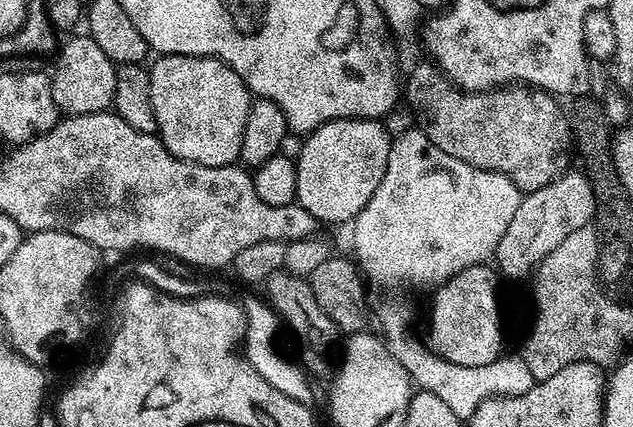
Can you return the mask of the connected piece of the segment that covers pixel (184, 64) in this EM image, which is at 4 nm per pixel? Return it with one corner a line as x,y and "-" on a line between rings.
161,55
156,65
150,68
150,102
156,119
156,132
160,141
166,146
170,154
174,154
177,160
189,160
191,164
201,164
207,168
226,168
235,165
240,158
242,146
242,130
246,130
246,114
250,110
253,97
250,95
248,85
240,79
240,75
232,68
227,68
221,60
207,56
166,56

